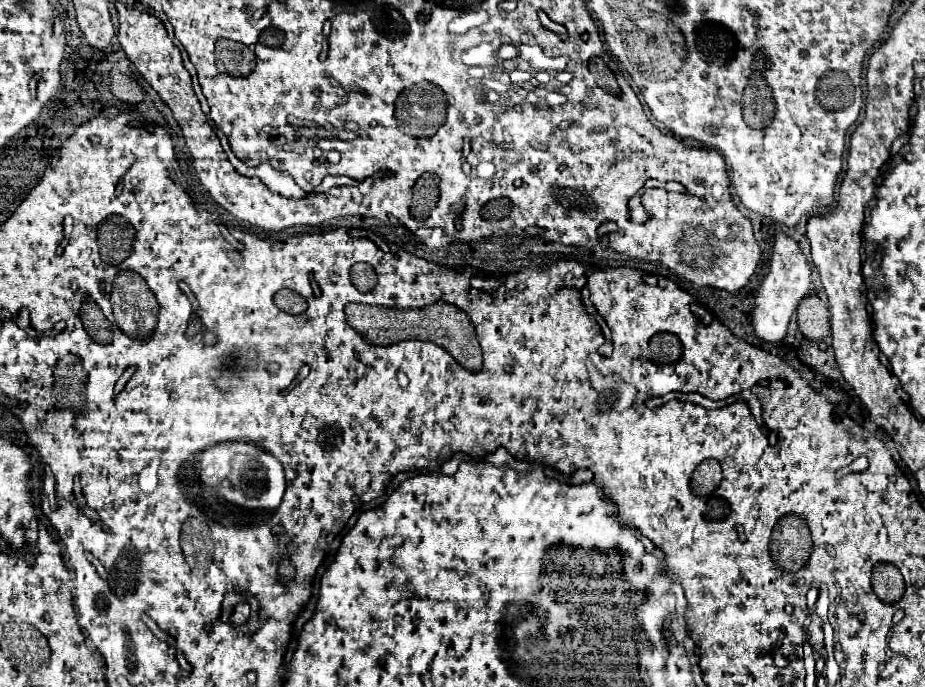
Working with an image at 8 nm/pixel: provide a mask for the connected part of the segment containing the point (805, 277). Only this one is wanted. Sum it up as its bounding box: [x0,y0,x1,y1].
[751,234,813,344]

